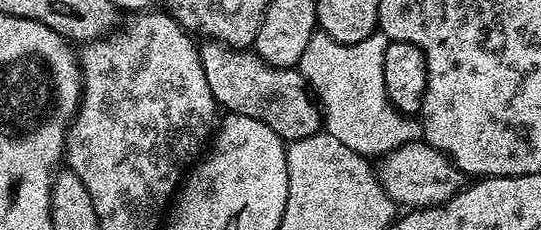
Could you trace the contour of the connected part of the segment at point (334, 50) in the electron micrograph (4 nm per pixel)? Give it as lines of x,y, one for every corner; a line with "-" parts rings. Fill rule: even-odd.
316,31
297,66
321,110
322,128
366,159
382,158
383,154
423,136
422,124
414,116
399,112
387,97
387,42
387,36
376,31
361,39
361,43
342,45
329,34

